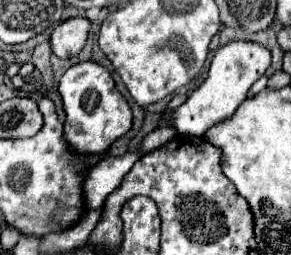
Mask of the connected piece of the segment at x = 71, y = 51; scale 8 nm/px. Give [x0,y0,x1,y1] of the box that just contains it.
[50,17,90,59]

